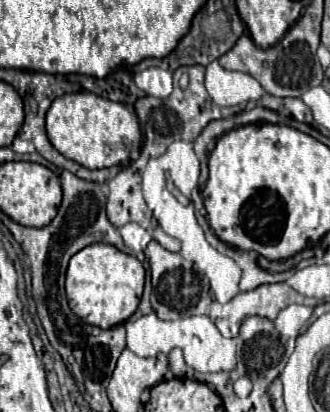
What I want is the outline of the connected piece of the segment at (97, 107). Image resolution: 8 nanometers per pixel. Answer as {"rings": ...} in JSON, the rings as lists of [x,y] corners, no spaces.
{"rings":[[[75,92],[55,98],[47,110],[47,136],[57,152],[89,170],[119,166],[129,158],[129,146],[141,140],[141,126],[135,112],[121,102],[91,94]]]}

